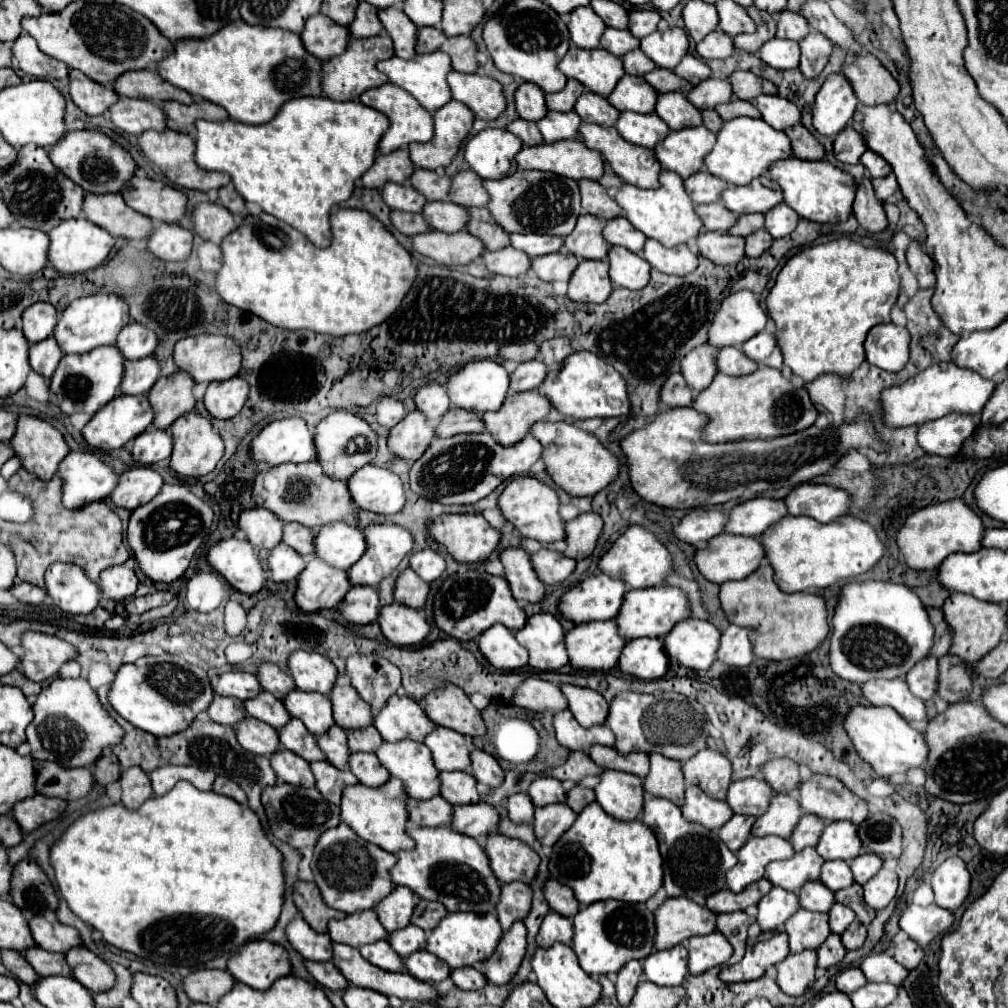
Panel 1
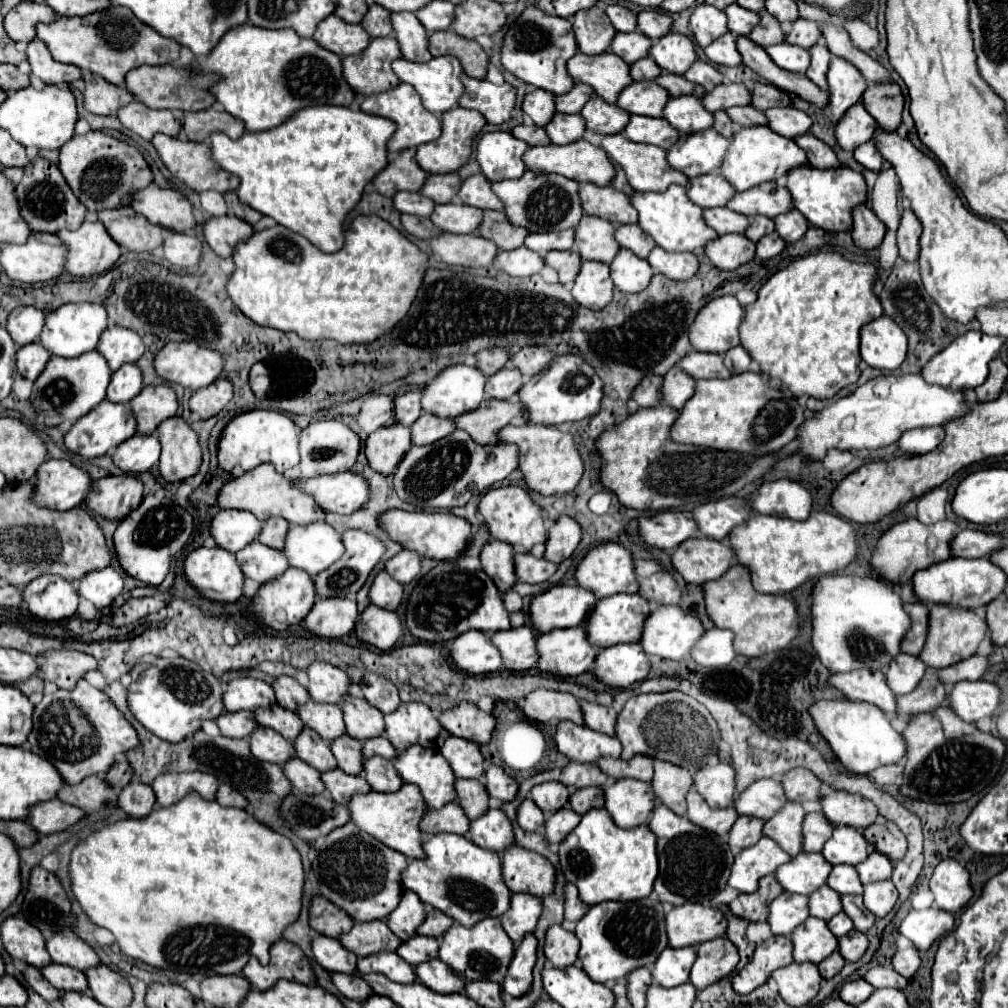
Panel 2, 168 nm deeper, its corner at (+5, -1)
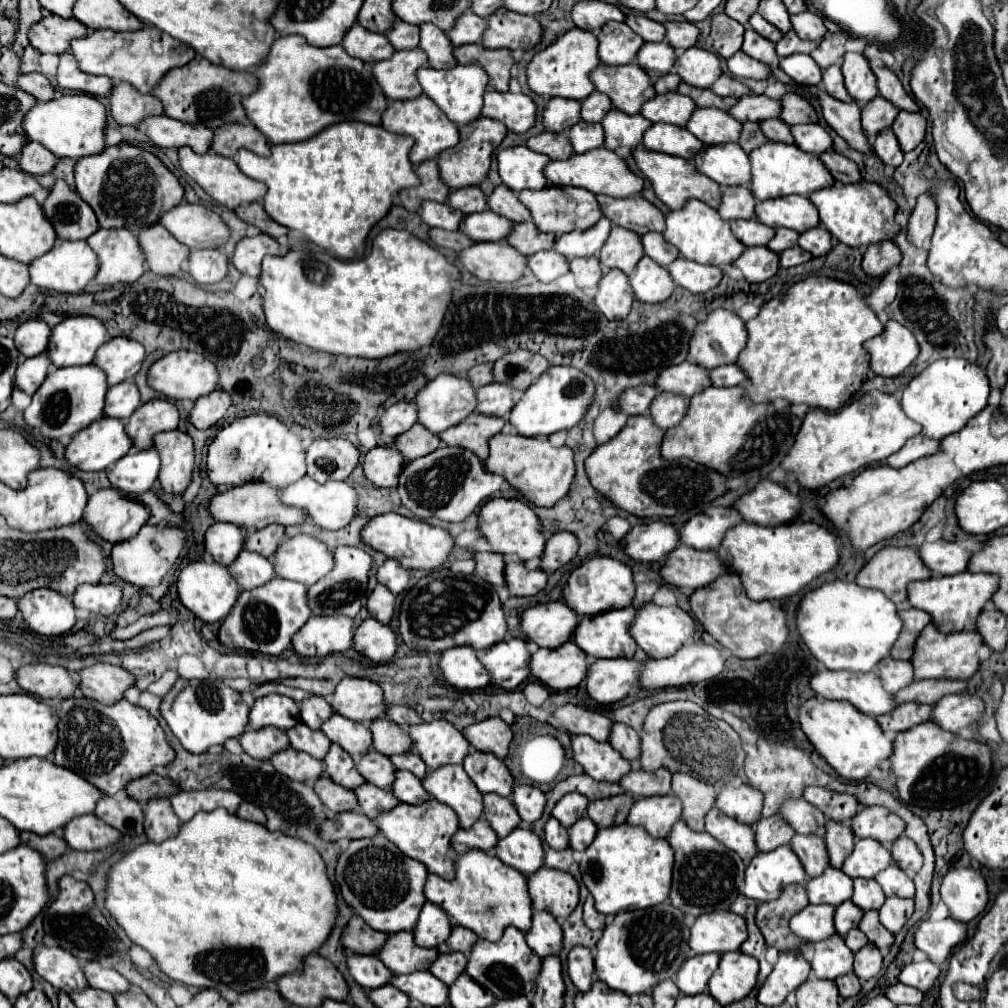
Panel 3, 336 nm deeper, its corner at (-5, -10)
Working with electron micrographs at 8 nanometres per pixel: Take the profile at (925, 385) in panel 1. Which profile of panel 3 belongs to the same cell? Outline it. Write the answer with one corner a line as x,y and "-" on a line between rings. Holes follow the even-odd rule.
869,391
835,413
821,409
809,411
801,423
791,451
787,453
787,459
781,463
781,469
793,473
793,479
801,487
819,489
837,477
887,459
891,453
899,451
909,437
919,433
921,425
903,415
895,395

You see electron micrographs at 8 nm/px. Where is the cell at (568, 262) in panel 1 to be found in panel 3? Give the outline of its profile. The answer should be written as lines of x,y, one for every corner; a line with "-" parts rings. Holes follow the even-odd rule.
599,253
589,257
575,257
571,261
571,273
577,279
577,285
583,289
593,289
599,285
599,279
603,277
601,265
599,265

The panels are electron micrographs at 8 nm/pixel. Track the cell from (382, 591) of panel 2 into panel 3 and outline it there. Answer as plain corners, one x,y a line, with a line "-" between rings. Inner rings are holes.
375,585
375,589
367,599
367,611
373,619
381,623
389,623
395,611
395,595
387,587

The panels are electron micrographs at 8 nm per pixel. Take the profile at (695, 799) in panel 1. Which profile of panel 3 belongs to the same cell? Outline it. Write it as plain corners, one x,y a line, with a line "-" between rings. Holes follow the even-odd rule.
711,809
705,817
705,831
711,833
719,843
735,851
741,859
753,859
757,855
755,831
751,825
737,823
735,819
723,815
719,809

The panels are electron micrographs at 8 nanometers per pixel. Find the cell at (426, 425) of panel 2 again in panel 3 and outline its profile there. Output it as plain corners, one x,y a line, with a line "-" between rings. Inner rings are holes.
415,425
415,427
411,427
411,431
405,431
403,435
399,435
399,439
395,439
393,445
403,455
403,461
409,463
417,457
429,455
441,443
439,443
439,437
433,435
431,431
427,431
423,425

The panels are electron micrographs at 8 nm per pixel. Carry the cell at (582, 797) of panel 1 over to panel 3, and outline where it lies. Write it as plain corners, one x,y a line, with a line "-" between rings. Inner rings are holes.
623,793
623,795
591,801
587,815
599,829
603,829
603,827
613,827
613,825
623,825
629,809
631,809
631,795

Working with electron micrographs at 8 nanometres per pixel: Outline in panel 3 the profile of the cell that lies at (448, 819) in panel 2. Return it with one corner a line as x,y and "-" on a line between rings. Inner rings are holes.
479,819
471,829
459,829
455,833
453,849
457,853
465,853
471,849
491,851
491,849
495,849
497,841
499,841
499,837
495,835
495,831
491,831
491,825
487,823
487,819

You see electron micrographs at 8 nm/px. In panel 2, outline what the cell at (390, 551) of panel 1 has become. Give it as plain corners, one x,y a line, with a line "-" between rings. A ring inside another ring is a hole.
347,530
343,534
343,544
345,544
345,554
333,566
329,566
329,570
323,570
321,574
315,576
315,586
317,586
319,598
331,598
331,596
355,598
355,594
361,590
367,576
379,564
379,560
383,558
383,554
387,550
385,544
377,536
365,534
363,530

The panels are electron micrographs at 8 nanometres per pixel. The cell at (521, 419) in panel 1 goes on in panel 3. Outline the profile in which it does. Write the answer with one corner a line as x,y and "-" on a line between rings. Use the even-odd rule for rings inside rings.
471,413
463,423
449,427
447,431
439,433
439,439
443,445
459,445
469,451
473,451
481,461
487,459
489,455
489,445
487,441
501,433
501,427
505,425
503,419
491,417
491,415
481,415
481,413

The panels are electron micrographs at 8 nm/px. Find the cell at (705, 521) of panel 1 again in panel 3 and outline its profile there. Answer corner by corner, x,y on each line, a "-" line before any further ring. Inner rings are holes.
661,521
641,523
631,527
621,539
621,549
637,563
661,561
679,543
679,533
673,525

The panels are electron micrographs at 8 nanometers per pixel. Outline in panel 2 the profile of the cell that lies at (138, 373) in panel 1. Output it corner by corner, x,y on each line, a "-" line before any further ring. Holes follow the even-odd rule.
125,364
111,376
111,384
107,388
109,402
129,402
143,388
141,370
135,364

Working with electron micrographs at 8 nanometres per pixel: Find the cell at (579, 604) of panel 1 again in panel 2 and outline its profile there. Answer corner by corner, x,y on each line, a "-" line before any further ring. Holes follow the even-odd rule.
553,586
551,590
533,598
531,620
533,620
533,626
541,634
545,634
553,628
571,628
571,626
585,624
585,618
595,610
595,606
597,606
597,596
593,596
593,592
583,586

